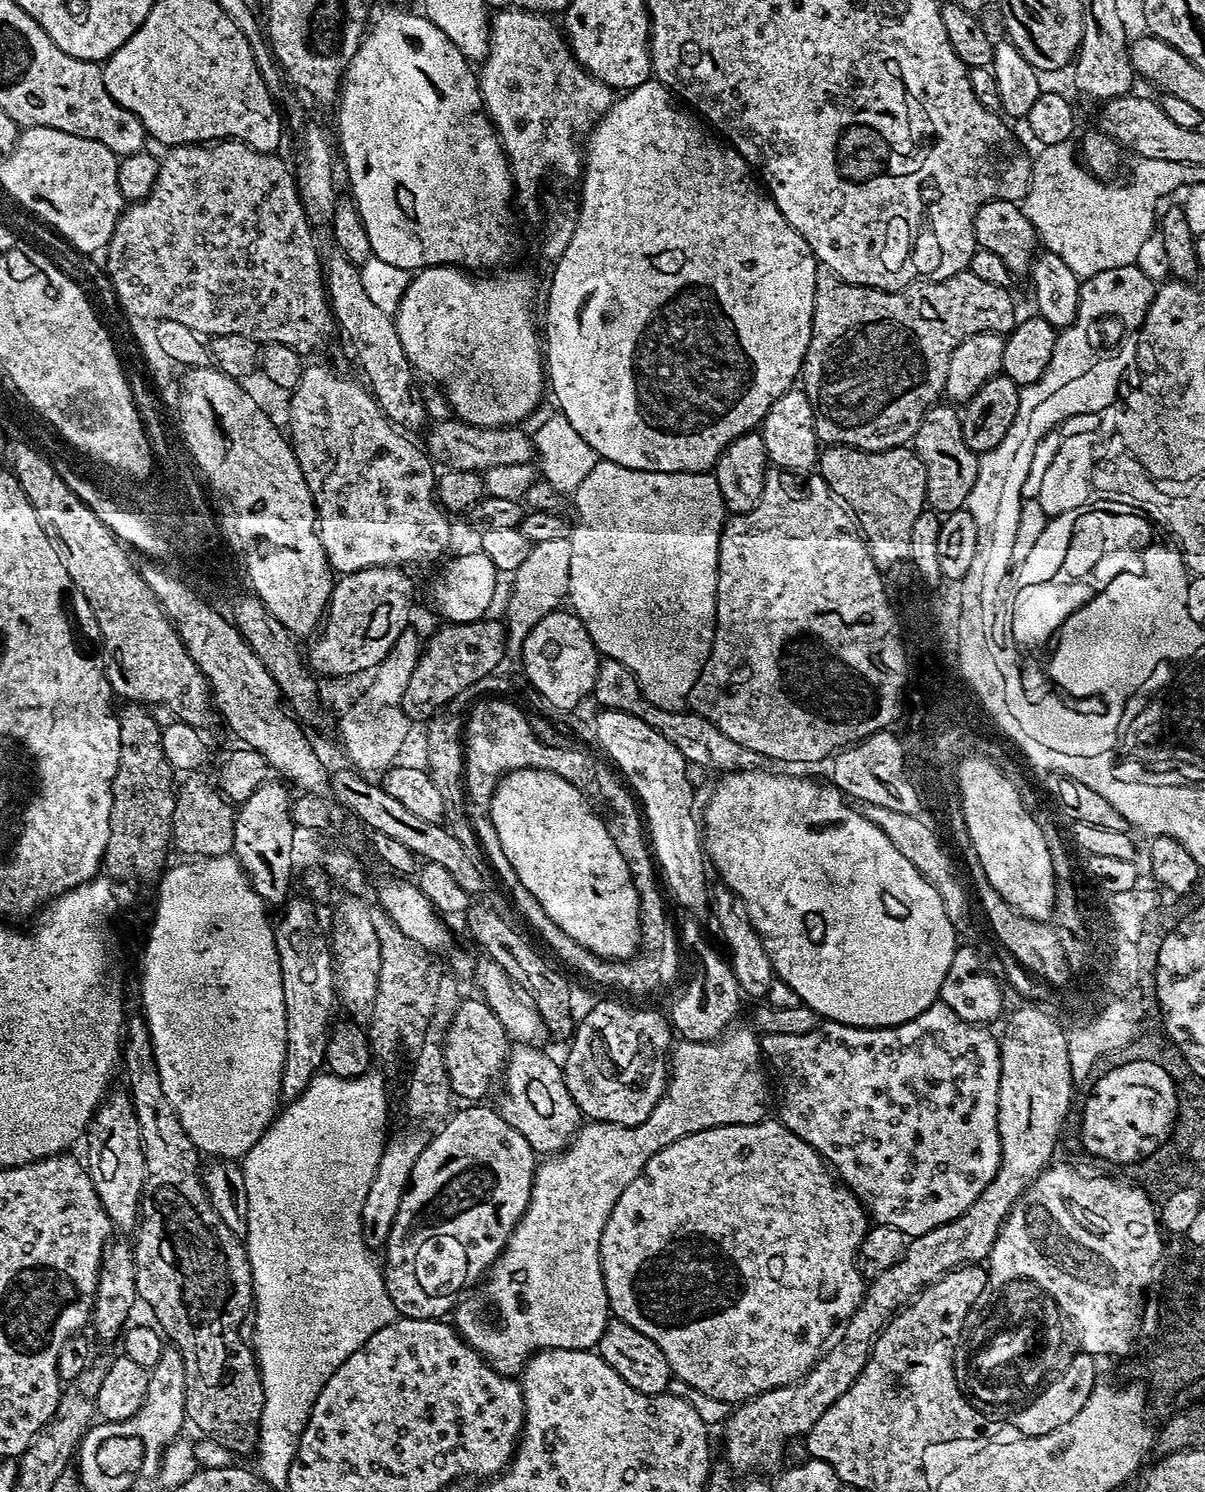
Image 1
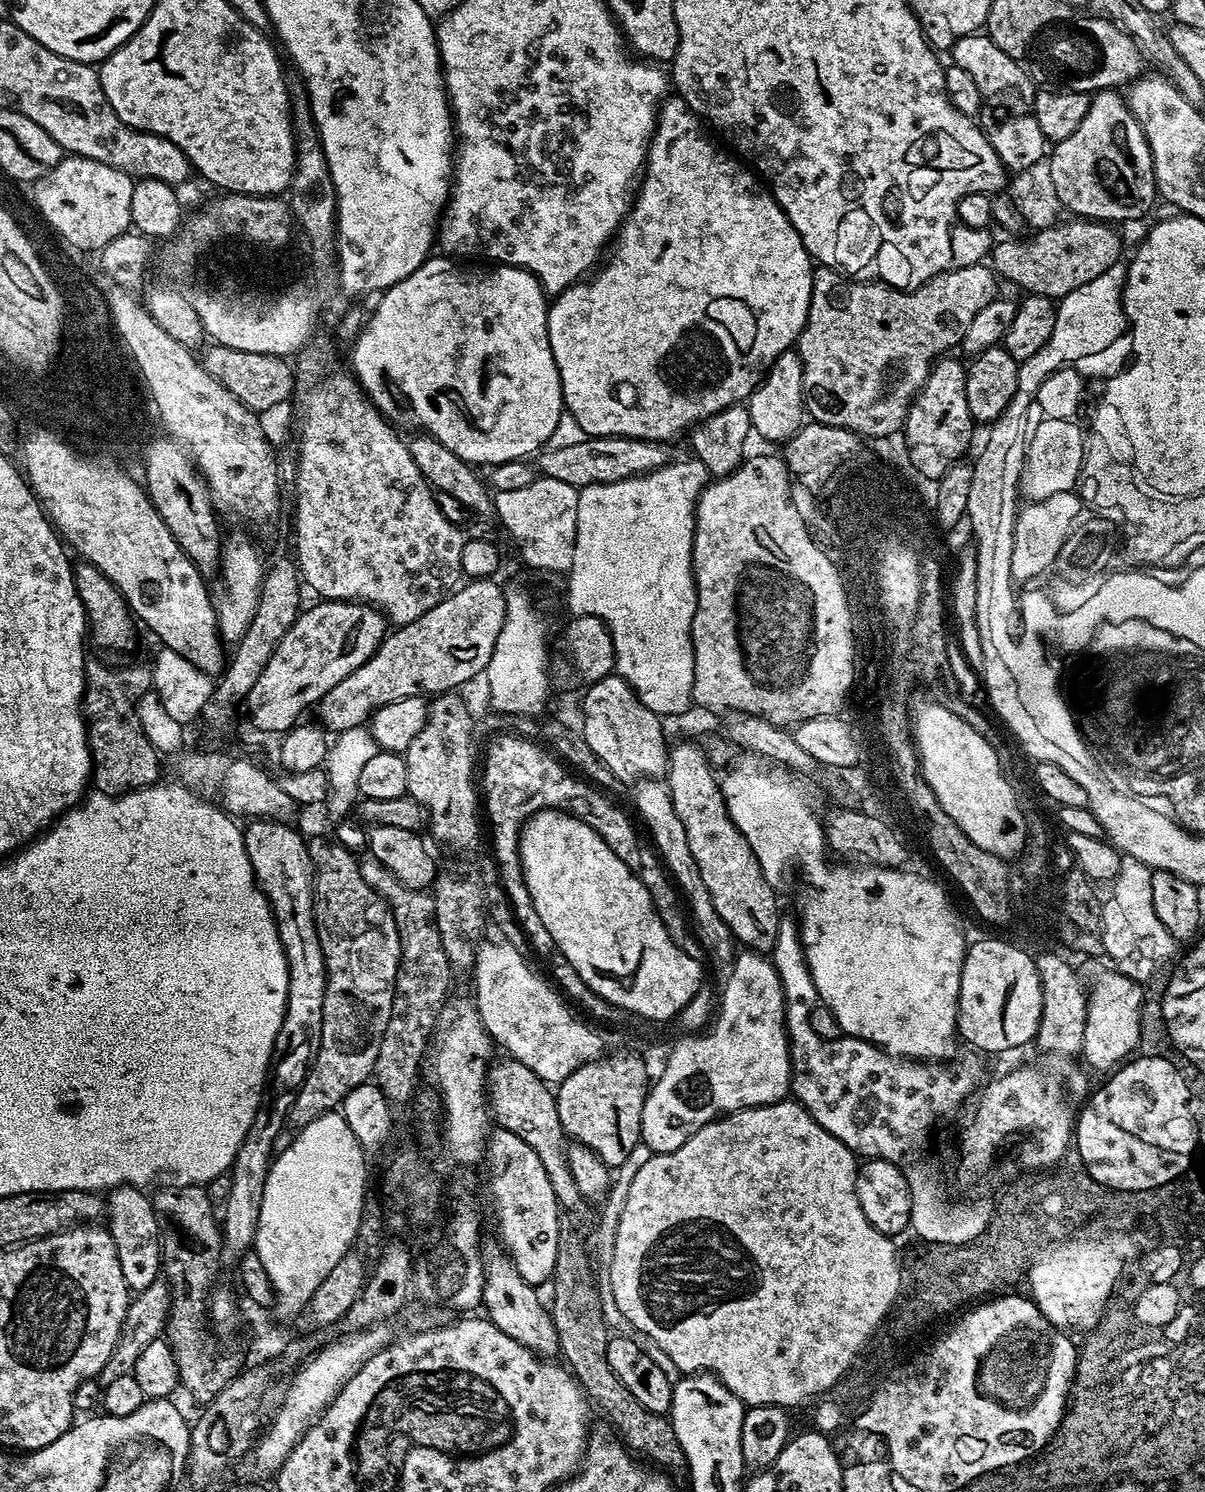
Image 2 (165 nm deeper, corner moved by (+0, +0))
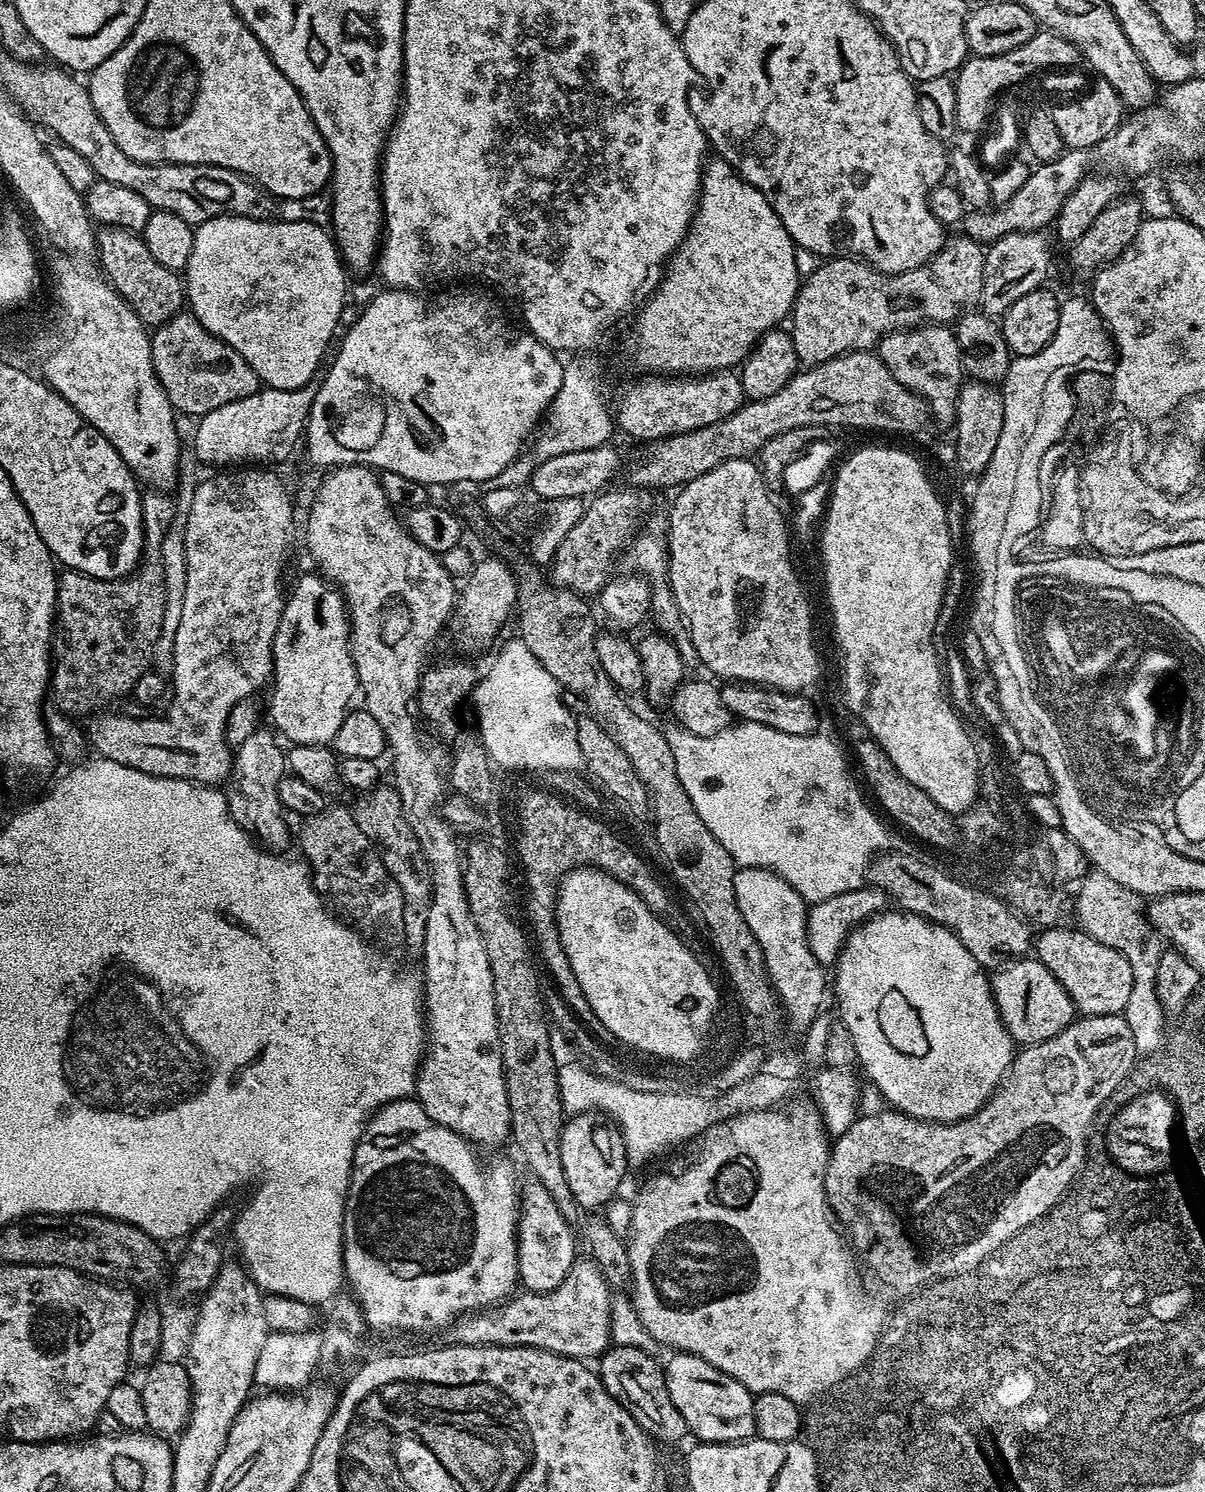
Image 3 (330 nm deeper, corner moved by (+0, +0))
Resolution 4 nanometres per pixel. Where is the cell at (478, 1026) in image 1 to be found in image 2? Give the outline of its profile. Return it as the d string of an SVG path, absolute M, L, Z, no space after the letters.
M504 1058L497 1068L496 1065L489 1067L487 1090L491 1119L495 1123L497 1120L500 1123L497 1125L503 1131L518 1134L518 1138L522 1138L526 1146L530 1146L530 1150L534 1150L534 1154L542 1158L542 1166L546 1166L546 1174L550 1178L557 1204L565 1213L582 1211L586 1207L586 1201L570 1172L564 1127L558 1118L553 1089L522 1062Z

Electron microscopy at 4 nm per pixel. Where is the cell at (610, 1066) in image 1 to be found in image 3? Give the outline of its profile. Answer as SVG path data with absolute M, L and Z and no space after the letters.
M598 1111L583 1112L573 1115L563 1125L561 1130L561 1158L562 1170L566 1170L566 1183L570 1185L570 1194L580 1203L581 1209L603 1209L610 1200L621 1190L620 1183L624 1180L624 1171L629 1171L626 1146L623 1144L623 1134L620 1129L608 1118Z

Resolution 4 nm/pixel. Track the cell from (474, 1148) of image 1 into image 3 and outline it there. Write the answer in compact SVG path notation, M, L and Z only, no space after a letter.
M535 1182L525 1183L520 1193L520 1208L519 1208L519 1224L516 1225L516 1257L518 1258L518 1266L520 1267L520 1275L518 1277L519 1283L523 1285L529 1292L549 1292L554 1290L554 1286L558 1286L562 1282L562 1278L566 1278L566 1274L570 1274L572 1263L578 1259L578 1252L576 1252L576 1240L578 1244L578 1236L574 1233L573 1225L566 1222L566 1218L562 1218L562 1210L558 1210L558 1206L554 1206L554 1198L550 1198L550 1193L546 1191L546 1186Z

